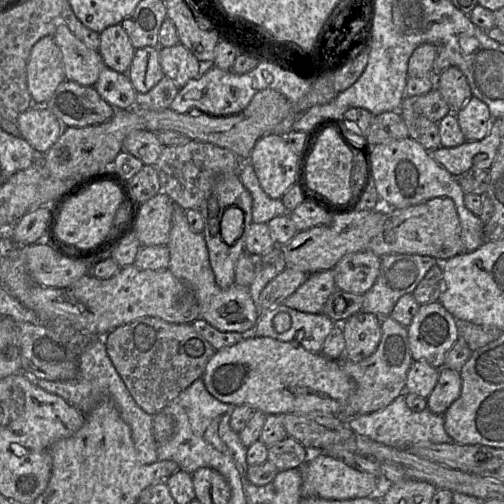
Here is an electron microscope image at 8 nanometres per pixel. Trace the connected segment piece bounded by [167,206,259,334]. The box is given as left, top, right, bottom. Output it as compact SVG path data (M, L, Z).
M179 206L174 207L167 247L170 253L168 269L196 293L200 318L221 332L251 333L255 328L259 313L258 307L251 298L249 287L234 283L228 289L221 289L217 285L204 236L191 230L185 211Z

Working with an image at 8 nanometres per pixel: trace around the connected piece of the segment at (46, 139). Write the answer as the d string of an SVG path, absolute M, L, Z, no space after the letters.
M35 102L18 116L16 122L22 138L41 153L46 153L57 142L64 129L46 104Z

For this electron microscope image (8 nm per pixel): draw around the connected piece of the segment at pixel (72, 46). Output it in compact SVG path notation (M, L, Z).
M61 22L54 34L55 42L61 50L62 62L66 80L74 81L82 86L94 87L105 64L99 51L88 48L69 29L65 22Z

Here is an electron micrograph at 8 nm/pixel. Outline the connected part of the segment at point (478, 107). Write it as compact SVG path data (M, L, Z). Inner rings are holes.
M474 96L456 113L456 118L466 141L483 139L492 122L488 106Z

